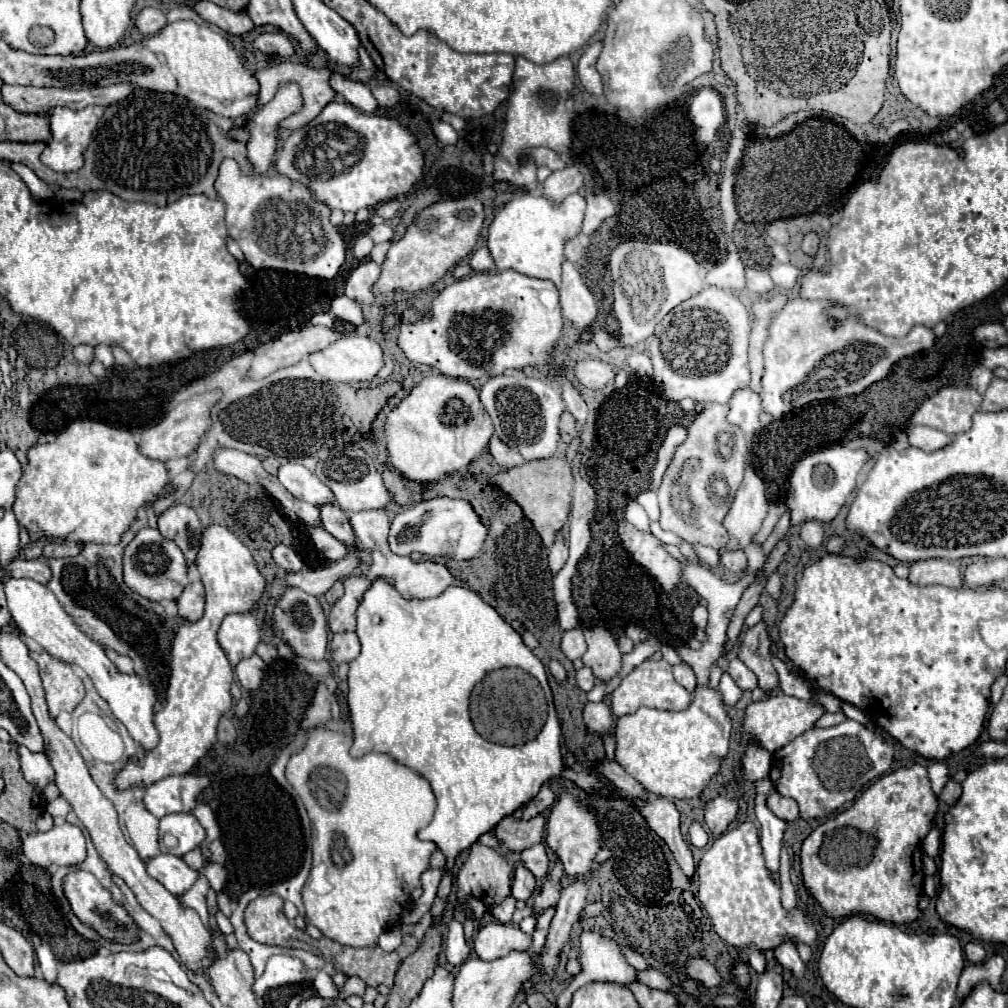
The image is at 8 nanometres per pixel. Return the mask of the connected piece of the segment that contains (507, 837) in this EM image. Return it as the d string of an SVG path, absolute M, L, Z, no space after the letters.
M510 815L510 817L504 817L494 827L494 833L502 847L514 853L522 853L524 849L544 839L544 827L546 827L546 819L542 815L536 815L534 819L528 819L528 821L514 819Z

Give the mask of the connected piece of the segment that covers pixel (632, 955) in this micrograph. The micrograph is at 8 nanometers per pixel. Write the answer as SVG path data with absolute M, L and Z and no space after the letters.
M618 943L618 949L622 951L622 955L626 955L626 963L630 963L634 969L648 969L648 963L642 959L642 955L638 955L636 951L632 951L624 943Z

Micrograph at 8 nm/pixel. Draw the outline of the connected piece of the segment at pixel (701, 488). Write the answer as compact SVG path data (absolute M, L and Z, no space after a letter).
M706 403L702 413L686 427L686 441L678 445L662 485L658 489L660 525L692 545L708 545L720 549L726 543L722 521L742 483L750 441L738 425L728 423L728 405Z

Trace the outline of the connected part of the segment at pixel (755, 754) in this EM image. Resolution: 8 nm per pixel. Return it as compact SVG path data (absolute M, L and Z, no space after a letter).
M748 745L744 755L742 755L742 773L750 781L758 781L768 777L772 765L772 753L766 749L760 749L756 745Z

